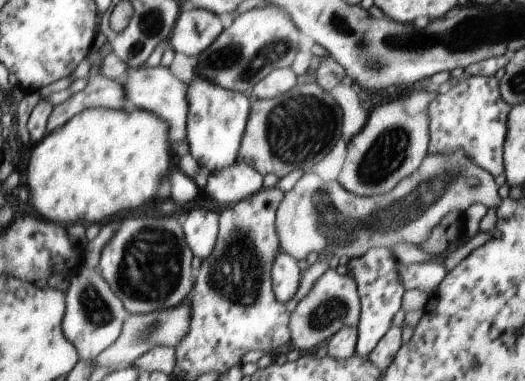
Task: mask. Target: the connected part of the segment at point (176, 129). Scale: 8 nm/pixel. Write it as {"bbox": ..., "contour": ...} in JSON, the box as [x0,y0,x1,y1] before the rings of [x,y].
{"bbox":[123,66,187,143],"contour":[[[153,66],[126,69],[127,79],[123,87],[127,90],[127,101],[136,109],[145,109],[157,113],[170,124],[171,143],[181,143],[186,139],[185,117],[187,117],[187,87],[171,74],[168,67]]]}

